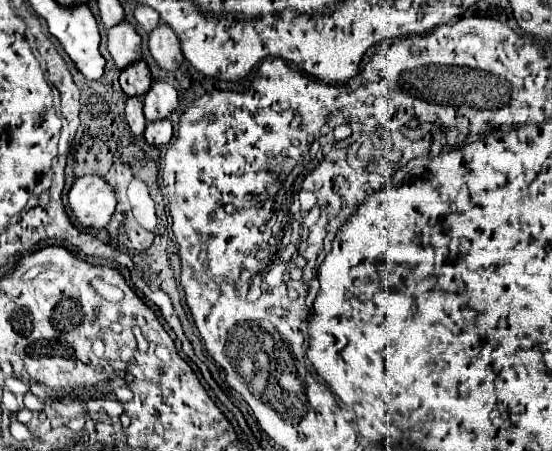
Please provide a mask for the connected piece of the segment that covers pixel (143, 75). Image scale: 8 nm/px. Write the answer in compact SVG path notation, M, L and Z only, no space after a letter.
M141 59L141 61L135 61L135 63L127 65L125 69L121 69L119 83L121 83L125 95L139 95L139 97L145 95L151 85L151 75L149 75L147 63Z

